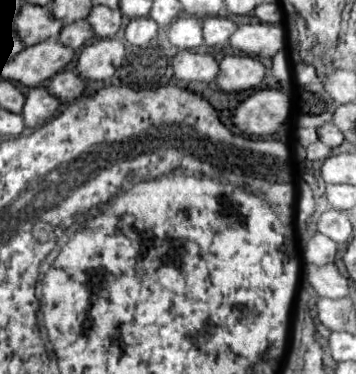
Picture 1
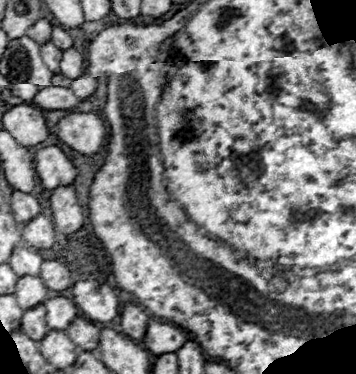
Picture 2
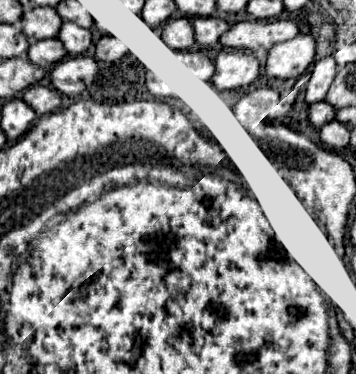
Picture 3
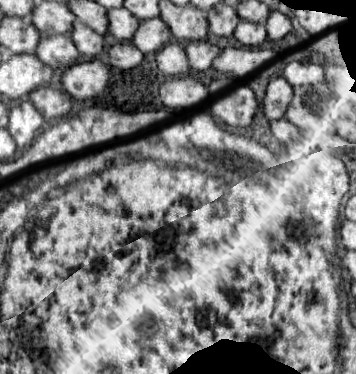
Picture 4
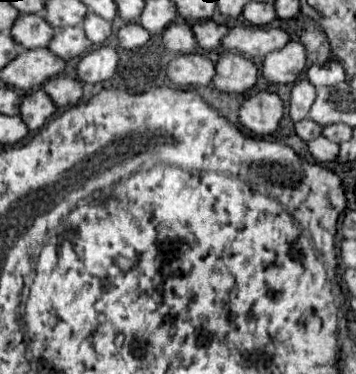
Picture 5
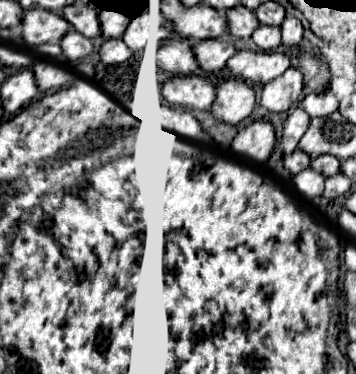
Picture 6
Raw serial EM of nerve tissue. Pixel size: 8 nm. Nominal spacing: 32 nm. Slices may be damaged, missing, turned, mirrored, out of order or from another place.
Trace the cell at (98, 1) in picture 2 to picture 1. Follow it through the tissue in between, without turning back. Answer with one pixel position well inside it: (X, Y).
(340, 197)

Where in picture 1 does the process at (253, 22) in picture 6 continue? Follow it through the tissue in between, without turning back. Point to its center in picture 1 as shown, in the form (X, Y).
(242, 0)

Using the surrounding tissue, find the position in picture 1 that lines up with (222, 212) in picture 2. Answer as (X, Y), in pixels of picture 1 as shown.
(136, 209)

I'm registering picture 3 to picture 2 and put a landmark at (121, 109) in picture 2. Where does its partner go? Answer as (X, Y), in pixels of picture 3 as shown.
(274, 141)

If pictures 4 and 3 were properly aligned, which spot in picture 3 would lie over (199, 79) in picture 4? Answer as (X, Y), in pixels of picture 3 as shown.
(207, 53)

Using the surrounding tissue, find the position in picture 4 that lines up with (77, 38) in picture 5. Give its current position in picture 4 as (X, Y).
(67, 48)

